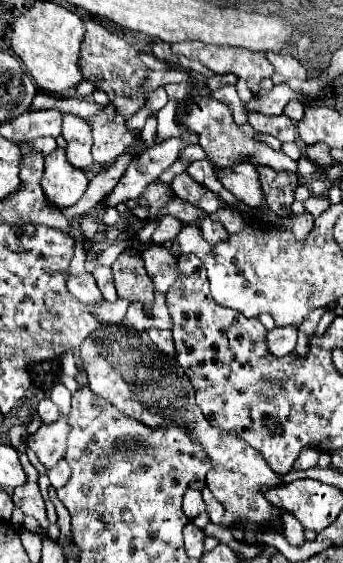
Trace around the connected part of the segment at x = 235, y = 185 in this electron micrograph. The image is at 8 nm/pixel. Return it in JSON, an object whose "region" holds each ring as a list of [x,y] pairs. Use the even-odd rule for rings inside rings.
{"region":[[[243,161],[243,163],[227,167],[227,169],[215,169],[215,177],[217,177],[217,181],[221,181],[221,185],[227,191],[231,191],[243,203],[247,203],[251,207],[261,207],[265,203],[265,195],[259,185],[257,171],[251,163]]]}

